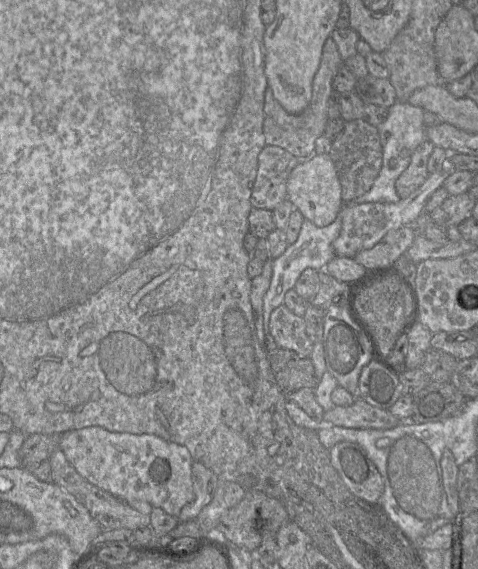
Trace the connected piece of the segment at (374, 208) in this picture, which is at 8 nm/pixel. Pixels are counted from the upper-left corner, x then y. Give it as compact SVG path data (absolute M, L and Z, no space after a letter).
M447 157L440 172L430 173L425 182L405 199L398 203L362 203L346 205L341 209L341 230L339 236L333 241L332 246L338 257L354 258L362 251L371 249L389 231L399 229L413 223L425 211L425 203L428 197L443 186L446 178L453 173L452 163Z

